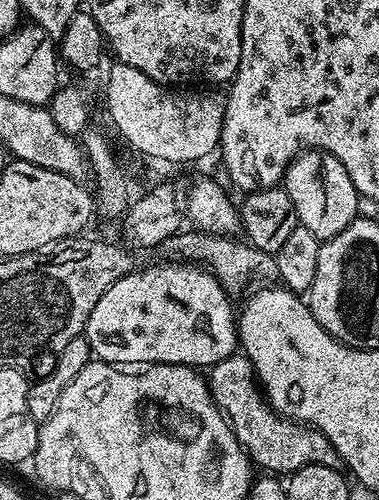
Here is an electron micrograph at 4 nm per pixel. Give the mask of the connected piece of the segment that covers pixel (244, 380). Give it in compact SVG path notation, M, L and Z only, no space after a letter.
M236 352L221 360L216 366L210 367L206 379L215 405L227 417L236 440L243 445L244 452L256 467L264 466L267 469L264 471L275 476L290 476L296 470L312 466L315 462L322 466L340 465L338 452L331 447L321 431L282 417L272 410L255 377L253 364L246 354Z

